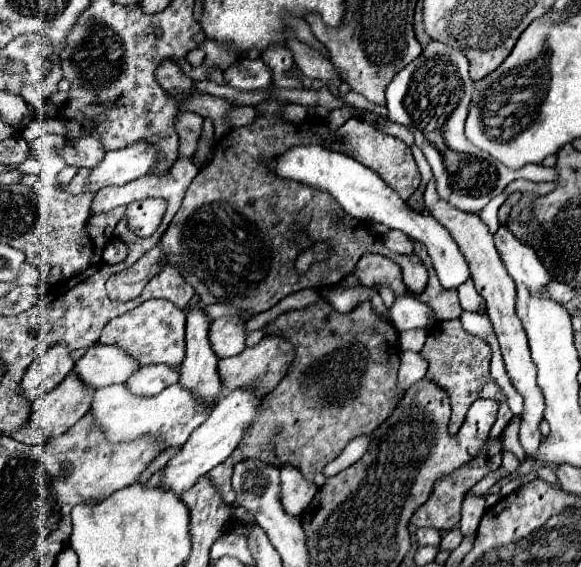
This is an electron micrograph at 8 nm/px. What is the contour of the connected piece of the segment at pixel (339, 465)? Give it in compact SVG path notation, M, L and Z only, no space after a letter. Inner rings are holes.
M363 435L363 437L359 437L359 439L353 439L335 461L331 461L329 465L325 465L323 475L325 475L325 477L333 477L333 475L337 475L339 471L343 471L343 469L347 469L349 465L353 465L355 461L359 461L359 459L365 455L365 451L367 451L369 439L371 439L369 435Z

